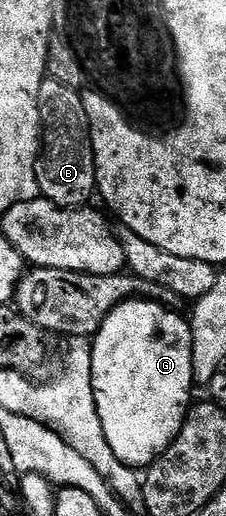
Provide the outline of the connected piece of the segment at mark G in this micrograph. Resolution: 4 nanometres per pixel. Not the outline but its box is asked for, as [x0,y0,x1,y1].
[92,299,196,467]

